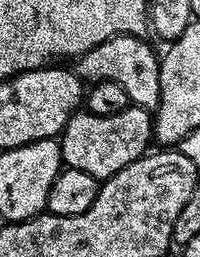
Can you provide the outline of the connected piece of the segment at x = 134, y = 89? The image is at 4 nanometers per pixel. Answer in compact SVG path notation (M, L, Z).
M122 34L113 36L110 40L104 40L103 43L97 44L91 50L82 53L75 64L75 71L82 81L85 82L100 82L102 80L111 80L123 86L123 90L127 90L130 101L138 108L147 108L150 110L156 109L159 102L159 70L161 62L158 53L153 53L153 48L147 41L141 40L137 34Z

